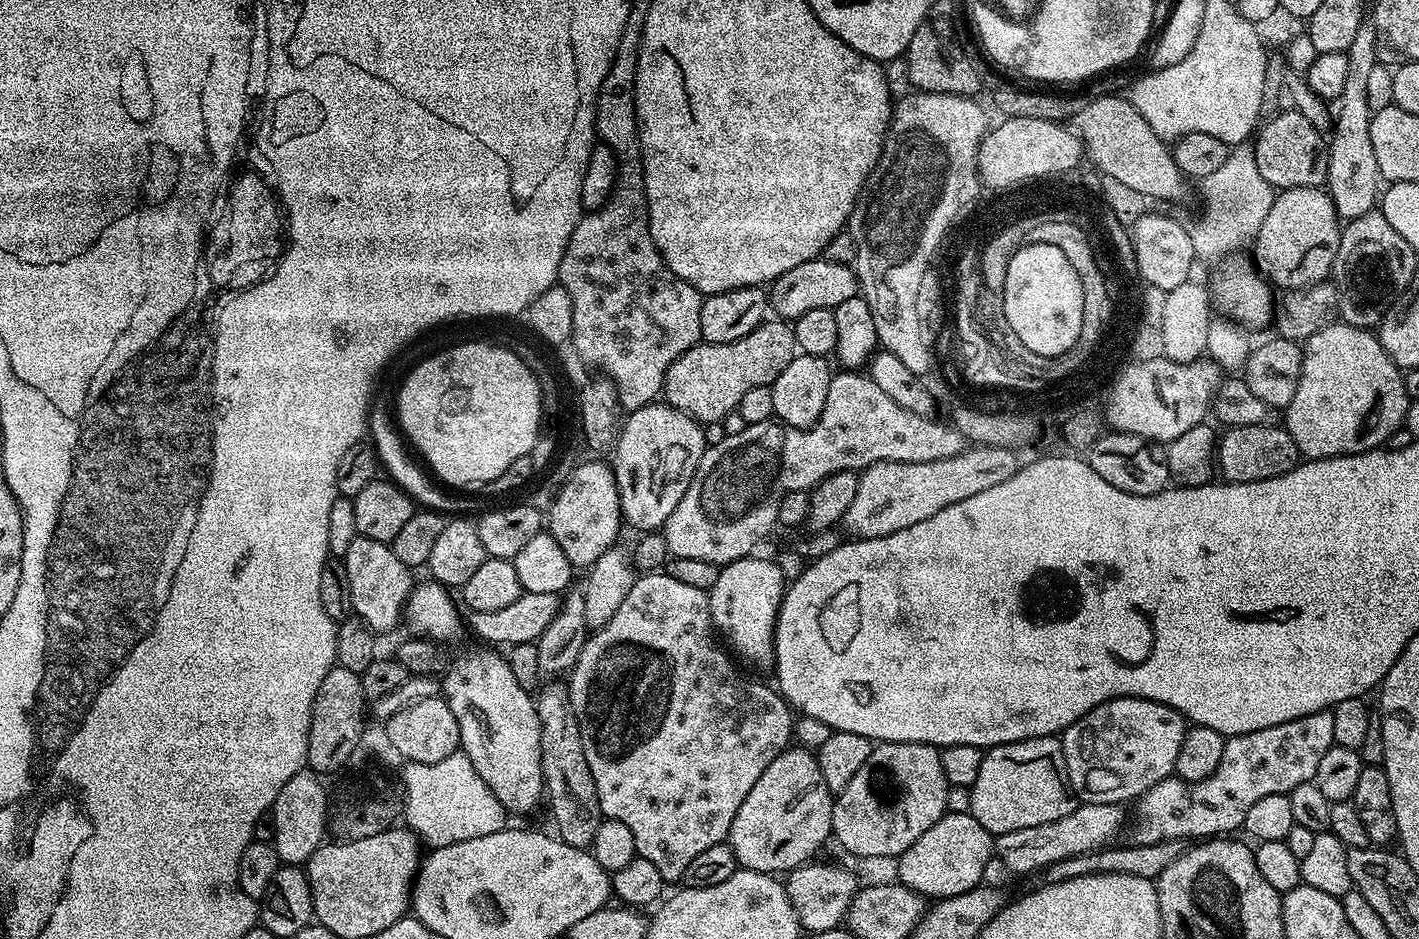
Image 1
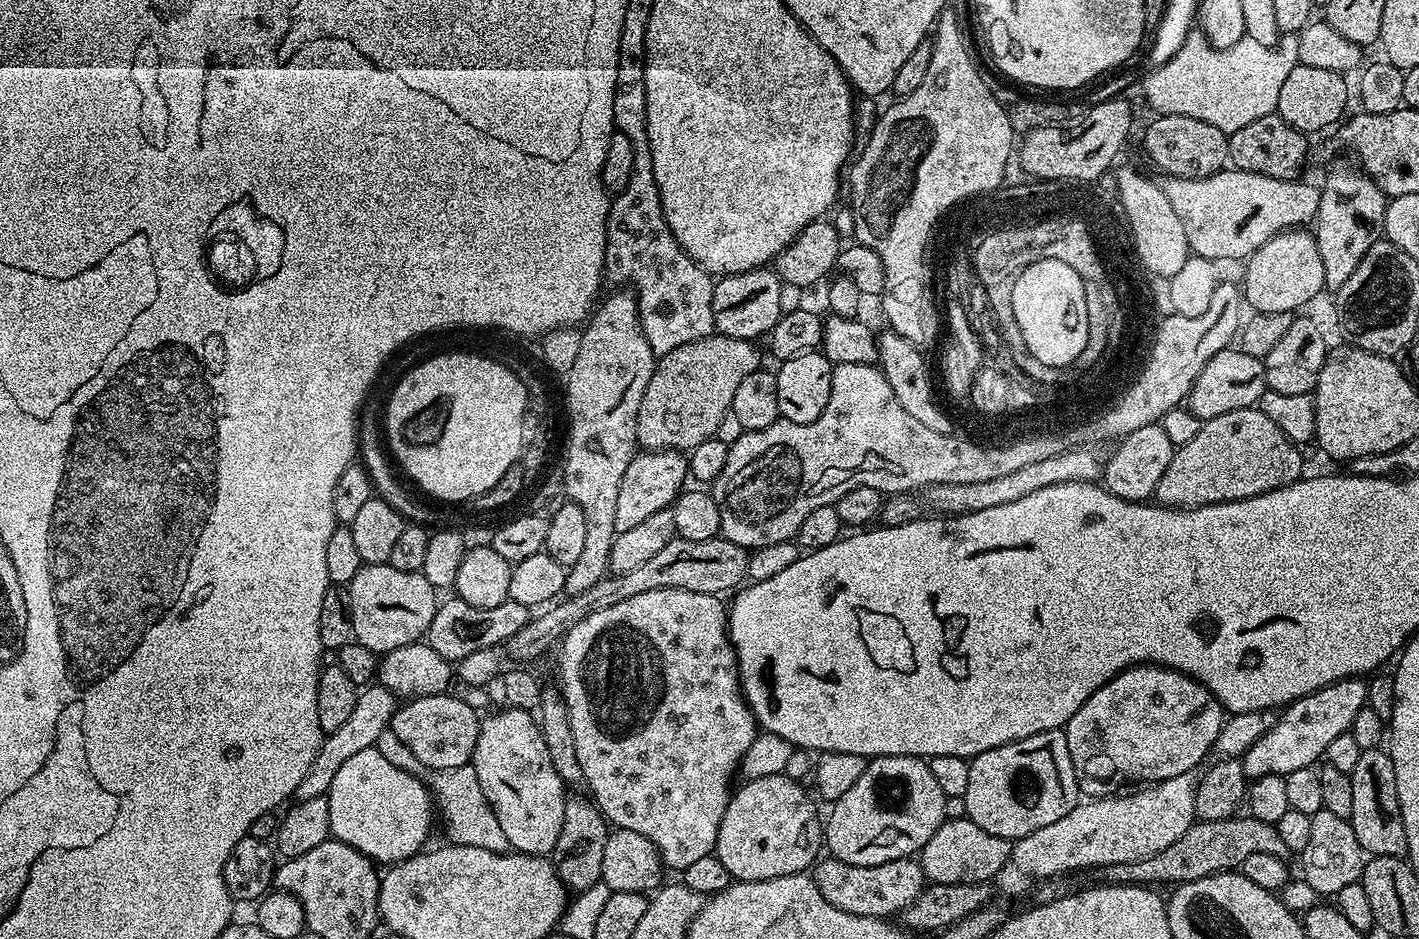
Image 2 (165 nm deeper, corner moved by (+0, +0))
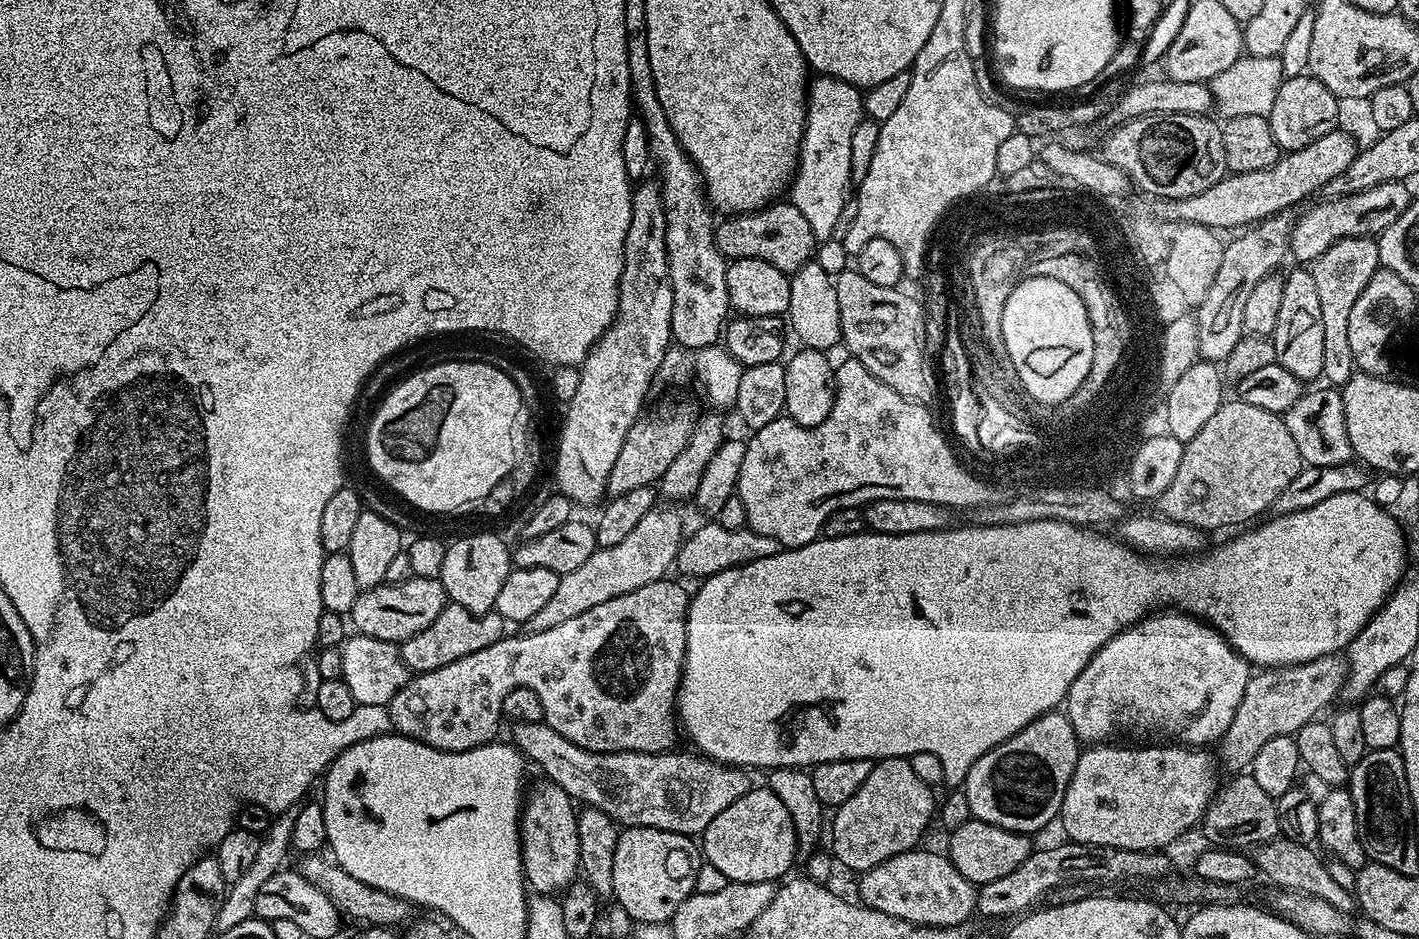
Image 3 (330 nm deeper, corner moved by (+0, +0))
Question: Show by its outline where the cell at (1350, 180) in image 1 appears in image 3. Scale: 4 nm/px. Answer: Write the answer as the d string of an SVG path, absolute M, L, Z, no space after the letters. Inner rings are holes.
M1371 236L1358 238L1342 238L1326 250L1317 260L1311 261L1310 271L1314 278L1314 286L1318 290L1318 298L1322 305L1322 370L1323 379L1332 386L1343 386L1357 371L1354 354L1350 351L1350 313L1358 294L1366 287L1366 282L1374 278L1380 268L1380 245Z

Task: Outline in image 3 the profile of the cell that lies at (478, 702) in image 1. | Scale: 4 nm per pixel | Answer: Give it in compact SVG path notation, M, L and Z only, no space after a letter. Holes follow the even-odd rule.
M551 782L531 785L520 814L520 853L524 859L524 879L533 893L555 897L577 879L580 872L577 805L562 786Z

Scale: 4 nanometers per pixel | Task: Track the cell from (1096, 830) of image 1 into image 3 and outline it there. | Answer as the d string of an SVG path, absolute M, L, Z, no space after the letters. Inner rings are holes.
M1340 654L1314 658L1314 662L1302 662L1289 668L1266 668L1249 675L1246 694L1242 702L1238 702L1238 714L1234 714L1234 722L1230 722L1226 734L1218 741L1219 763L1228 764L1232 774L1247 769L1254 754L1258 754L1270 738L1295 736L1302 726L1317 719L1320 711L1335 696L1341 695L1347 676L1348 666L1345 657Z

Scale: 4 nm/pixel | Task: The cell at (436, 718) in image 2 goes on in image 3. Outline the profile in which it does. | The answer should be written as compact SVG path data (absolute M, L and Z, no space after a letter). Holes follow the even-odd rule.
M672 578L655 580L650 586L638 586L638 590L630 590L630 594L622 594L618 598L610 598L610 602L602 602L602 606L594 606L594 610L586 610L586 614L578 614L578 618L569 618L559 626L550 626L550 630L541 632L529 631L528 636L505 635L503 640L494 642L494 646L486 646L486 650L478 650L475 654L466 654L466 658L458 658L458 662L450 662L438 670L421 672L413 675L394 694L392 701L386 706L386 713L392 719L397 733L411 740L422 742L426 746L434 746L443 752L461 752L474 750L483 744L493 743L500 732L500 720L504 716L506 694L515 688L529 688L542 698L544 719L562 738L570 738L574 746L582 746L591 752L666 752L677 747L678 713L676 711L676 695L680 693L680 679L684 673L684 659L686 658L686 618L690 592L680 584L675 584Z

